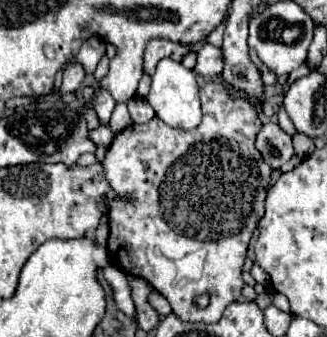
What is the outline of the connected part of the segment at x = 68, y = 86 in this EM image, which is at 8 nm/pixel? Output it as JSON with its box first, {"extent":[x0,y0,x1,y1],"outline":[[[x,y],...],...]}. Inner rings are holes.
{"extent":[59,64,85,94],"outline":[[[71,64],[65,68],[63,72],[63,82],[59,86],[59,92],[61,94],[69,94],[69,92],[75,92],[85,80],[85,70],[81,64]]]}

